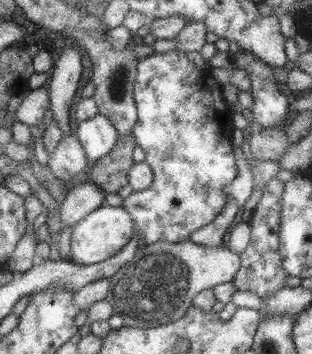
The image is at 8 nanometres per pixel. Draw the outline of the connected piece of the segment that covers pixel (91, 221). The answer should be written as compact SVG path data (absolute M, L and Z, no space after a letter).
M103 204L71 228L70 253L67 259L77 265L106 261L110 256L116 255L116 252L119 252L133 238L135 232L137 229L124 208Z

